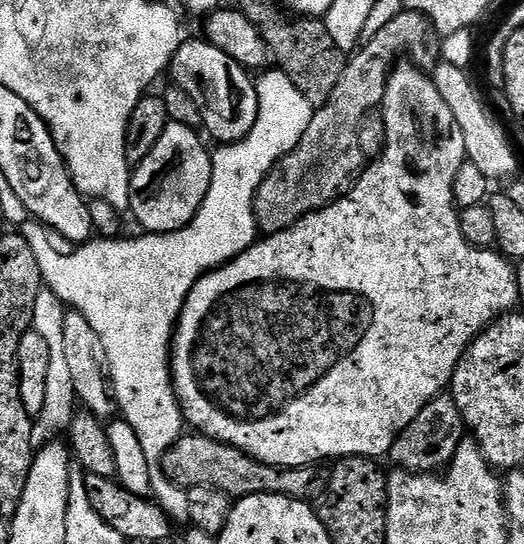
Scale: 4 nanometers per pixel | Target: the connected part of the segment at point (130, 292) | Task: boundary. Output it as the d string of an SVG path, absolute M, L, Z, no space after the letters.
M268 70L264 77L256 80L258 94L258 118L254 122L254 130L237 144L226 144L212 152L212 173L210 174L210 190L202 202L202 206L182 230L177 232L153 232L140 234L137 240L125 238L103 239L92 238L87 243L76 246L72 254L61 255L47 242L44 224L29 218L22 225L22 235L30 242L30 250L34 250L34 258L38 258L38 270L41 281L47 291L53 292L71 311L80 312L94 328L102 343L106 346L106 357L109 362L108 378L111 383L111 394L115 397L119 415L137 432L138 441L142 444L143 453L150 466L150 482L152 493L160 509L177 525L188 524L190 509L188 505L188 489L170 482L160 463L165 454L178 442L185 431L186 421L180 410L180 399L176 396L176 387L172 384L172 338L176 331L176 322L184 301L188 299L190 290L207 272L222 268L235 256L241 256L250 245L258 239L256 212L252 203L256 200L256 192L262 182L270 174L270 170L306 134L306 126L310 126L310 118L314 105L307 100L290 82L290 78L282 70Z

